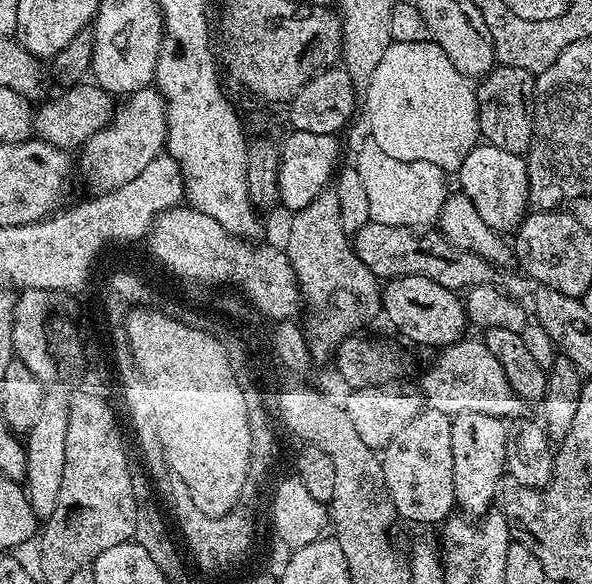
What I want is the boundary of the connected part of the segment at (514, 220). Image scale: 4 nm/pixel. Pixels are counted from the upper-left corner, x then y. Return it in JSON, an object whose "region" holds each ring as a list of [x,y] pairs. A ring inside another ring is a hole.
{"region":[[[487,142],[477,143],[466,154],[462,162],[458,178],[459,191],[474,204],[478,215],[490,228],[501,234],[515,233],[529,211],[528,203],[528,161],[524,156],[510,154],[510,150],[502,150]]]}

